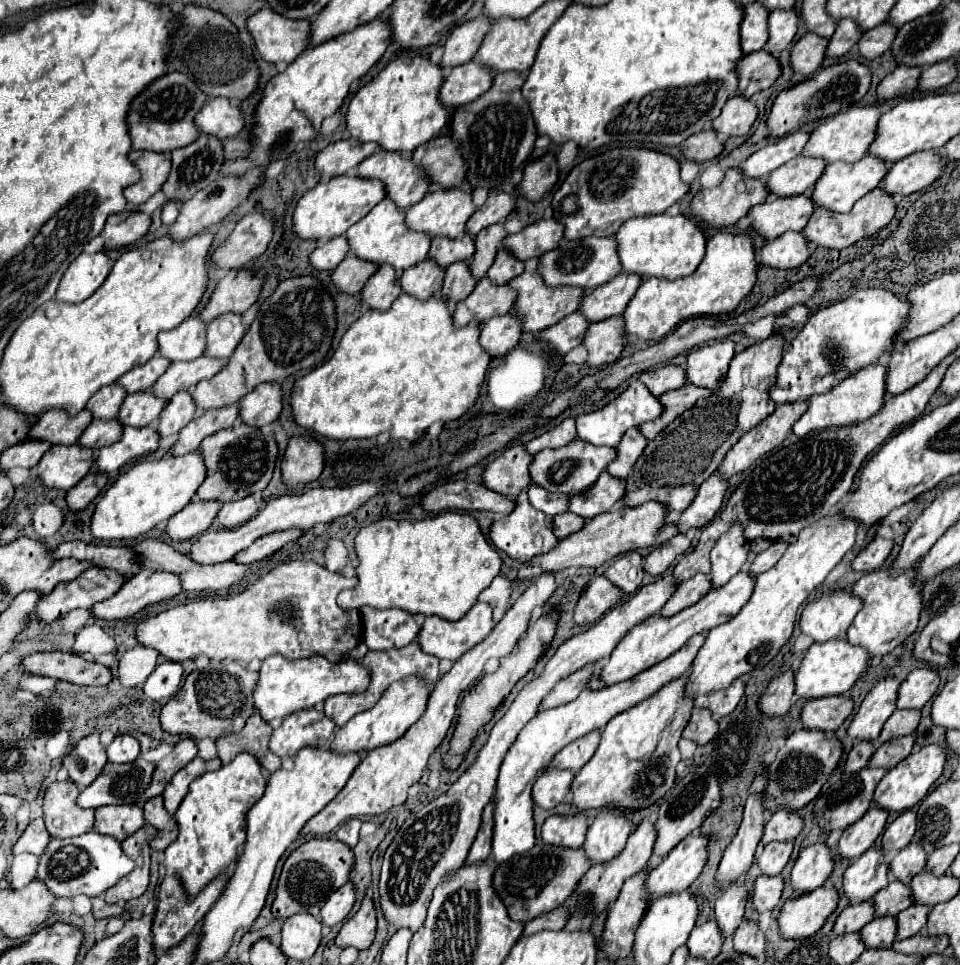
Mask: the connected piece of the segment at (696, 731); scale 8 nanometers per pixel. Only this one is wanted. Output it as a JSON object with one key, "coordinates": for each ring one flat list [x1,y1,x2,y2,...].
{"coordinates":[[694,707,692,717,682,733,682,737,692,739,698,745,706,745,718,731,718,721,712,715,712,711,704,709,704,707]]}

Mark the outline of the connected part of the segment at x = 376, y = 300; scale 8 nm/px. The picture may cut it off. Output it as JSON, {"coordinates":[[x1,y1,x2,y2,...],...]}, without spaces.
{"coordinates":[[380,267,376,275,372,275,372,279,368,279,368,283,364,285,360,297,362,303,368,305,370,309,386,311,400,293,402,287,400,287,398,273,392,271,392,267]]}

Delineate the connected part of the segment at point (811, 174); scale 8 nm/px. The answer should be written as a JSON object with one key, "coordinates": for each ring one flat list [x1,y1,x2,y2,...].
{"coordinates":[[798,155,796,159,772,171,766,185,778,197,798,195,806,189,812,189,812,183,816,183,816,179,824,173,824,167,824,159,806,159]]}

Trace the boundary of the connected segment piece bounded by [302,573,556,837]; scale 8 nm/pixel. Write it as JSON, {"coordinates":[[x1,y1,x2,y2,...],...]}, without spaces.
{"coordinates":[[552,573,540,575,524,591,524,595,512,605,512,609,506,611,506,615,500,619,500,623,488,635,488,639,484,639,484,643,478,643,476,647,472,647,472,651,464,653,458,661,454,661,454,667,432,689,430,699,428,699,428,707,426,707,424,715,420,717,420,721,416,721,406,731,406,735,400,737,398,741,394,741,390,745,382,745,380,749,368,751,364,755,364,759,360,761,360,765,356,767,356,771,352,773,352,777,348,779,346,787,320,813,316,813,304,825,302,835,320,837,320,835,326,835,332,829,336,829,346,819,352,819,352,817,374,817,374,815,380,815,380,813,388,811,394,805,402,805,406,801,408,789,422,777,430,753,446,737,446,731,450,729,454,713,456,713,456,703,460,699,460,693,482,675,484,663,490,657,504,657,504,655,508,655,514,649,514,645,518,643,518,639,524,637,524,633,526,633,532,609,534,607,542,607,550,599,550,595,554,593,554,589,556,589,554,575]]}

